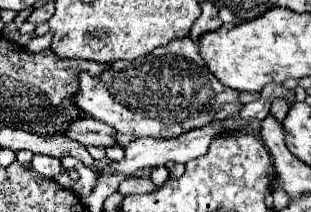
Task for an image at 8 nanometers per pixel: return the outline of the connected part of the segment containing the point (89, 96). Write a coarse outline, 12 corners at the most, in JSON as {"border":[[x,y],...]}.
{"border":[[190,37],[84,73],[76,103],[120,147],[242,109]]}

